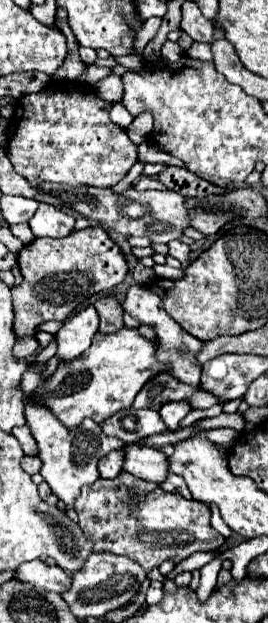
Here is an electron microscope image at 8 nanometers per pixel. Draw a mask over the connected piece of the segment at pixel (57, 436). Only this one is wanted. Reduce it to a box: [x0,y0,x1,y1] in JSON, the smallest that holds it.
[24,398,124,508]

